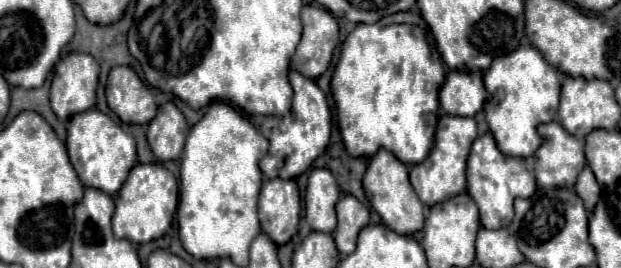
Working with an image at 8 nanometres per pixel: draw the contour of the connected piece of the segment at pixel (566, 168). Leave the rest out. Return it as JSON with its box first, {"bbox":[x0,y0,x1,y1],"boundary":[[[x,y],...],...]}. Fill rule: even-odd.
{"bbox":[536,121,584,189],"boundary":[[[558,121],[542,123],[538,133],[546,143],[536,151],[536,181],[542,189],[568,187],[572,189],[578,173],[584,169],[584,141],[568,135]]]}

